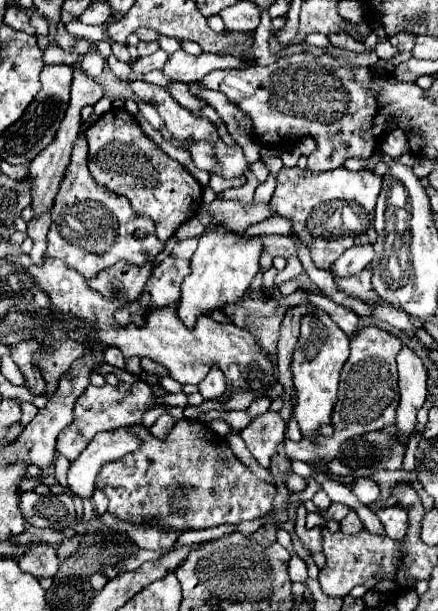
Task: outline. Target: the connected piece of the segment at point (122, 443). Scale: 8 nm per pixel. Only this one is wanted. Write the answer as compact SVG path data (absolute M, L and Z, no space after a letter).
M127 427L95 435L95 439L85 447L79 459L75 459L69 467L67 481L71 493L79 495L81 499L91 497L95 491L95 477L99 473L99 467L139 449L139 443L141 441L135 435L131 435Z

